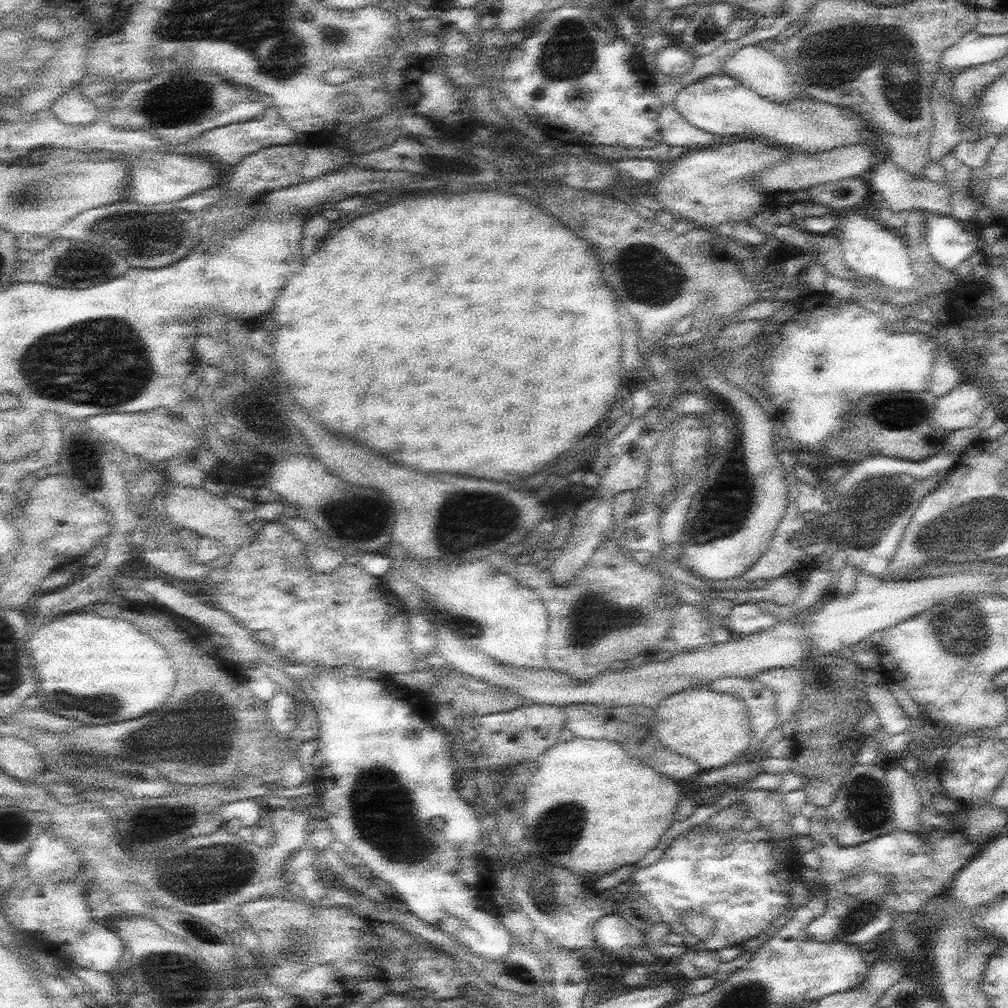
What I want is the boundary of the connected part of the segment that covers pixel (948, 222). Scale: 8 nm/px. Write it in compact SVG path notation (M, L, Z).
M951 215L928 218L926 237L931 256L942 268L954 273L959 264L976 252L986 253L983 240L963 228Z

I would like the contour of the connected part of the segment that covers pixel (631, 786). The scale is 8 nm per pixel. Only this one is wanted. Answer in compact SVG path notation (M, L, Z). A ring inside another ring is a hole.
M575 736L570 742L559 742L552 746L539 759L539 767L529 780L528 786L525 788L524 801L524 825L528 827L525 834L525 843L522 846L525 853L529 857L538 858L541 864L558 866L560 870L571 870L578 875L599 874L604 876L613 873L621 866L627 864L636 864L638 860L642 860L650 850L659 842L664 833L672 826L672 821L677 812L678 804L682 799L682 789L677 781L668 778L659 770L651 766L644 766L640 761L634 759L622 743L608 741L606 739L586 739L580 736Z

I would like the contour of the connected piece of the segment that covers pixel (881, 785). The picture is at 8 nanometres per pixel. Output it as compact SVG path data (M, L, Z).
M884 761L875 764L856 763L844 777L834 802L828 805L827 828L842 846L853 847L892 833L897 828L885 769Z

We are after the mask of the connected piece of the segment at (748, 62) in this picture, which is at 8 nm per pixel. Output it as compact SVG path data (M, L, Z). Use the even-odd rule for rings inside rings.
M760 43L747 45L739 48L732 56L729 56L724 62L721 72L738 79L738 82L744 84L748 88L755 90L758 94L765 96L773 101L785 103L794 99L806 96L802 92L802 88L798 88L798 84L792 80L792 76L788 74L788 66L784 58L778 58L771 48L765 49Z

